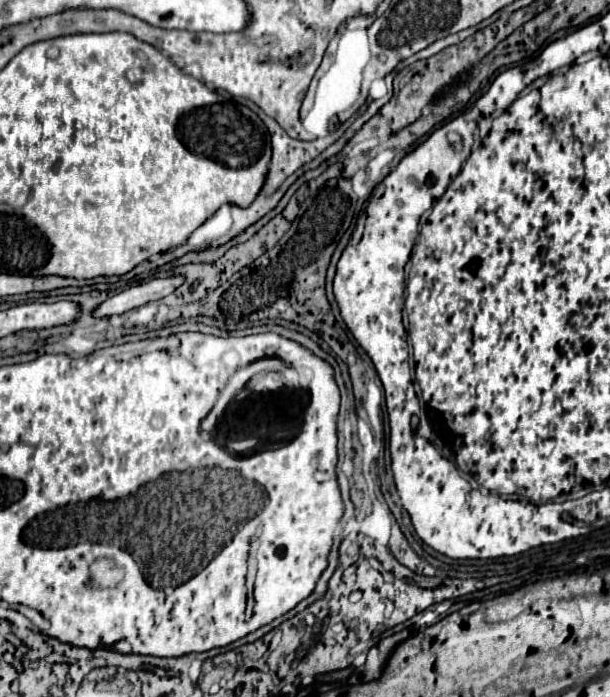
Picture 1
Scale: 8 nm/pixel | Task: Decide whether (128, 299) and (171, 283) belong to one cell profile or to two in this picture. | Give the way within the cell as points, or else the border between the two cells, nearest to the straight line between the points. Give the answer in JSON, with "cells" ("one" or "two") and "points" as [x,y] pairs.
{"cells":"one","points":[[149,290]]}

